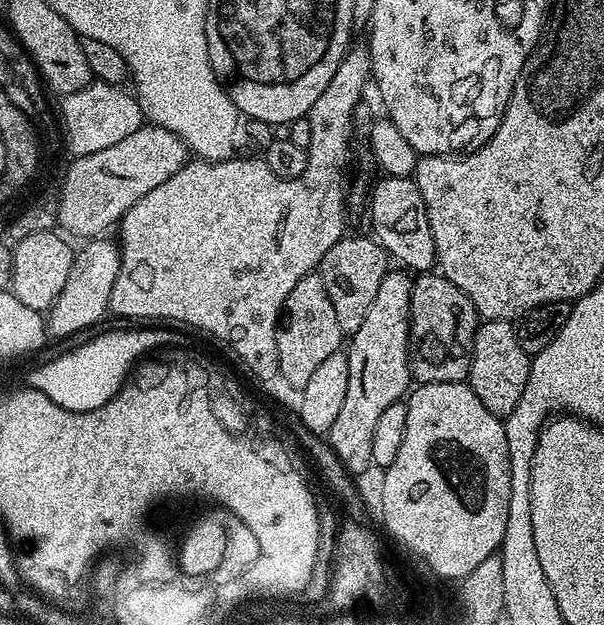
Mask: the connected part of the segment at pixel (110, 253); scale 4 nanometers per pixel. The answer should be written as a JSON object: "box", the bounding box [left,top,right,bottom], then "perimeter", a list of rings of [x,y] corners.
{"box":[45,238,121,338],"perimeter":[[[91,238],[80,252],[76,251],[71,258],[69,278],[63,280],[61,294],[55,296],[55,303],[50,305],[45,316],[47,331],[52,337],[69,338],[85,326],[100,323],[108,315],[113,294],[113,282],[121,270],[120,245],[114,239]]]}

